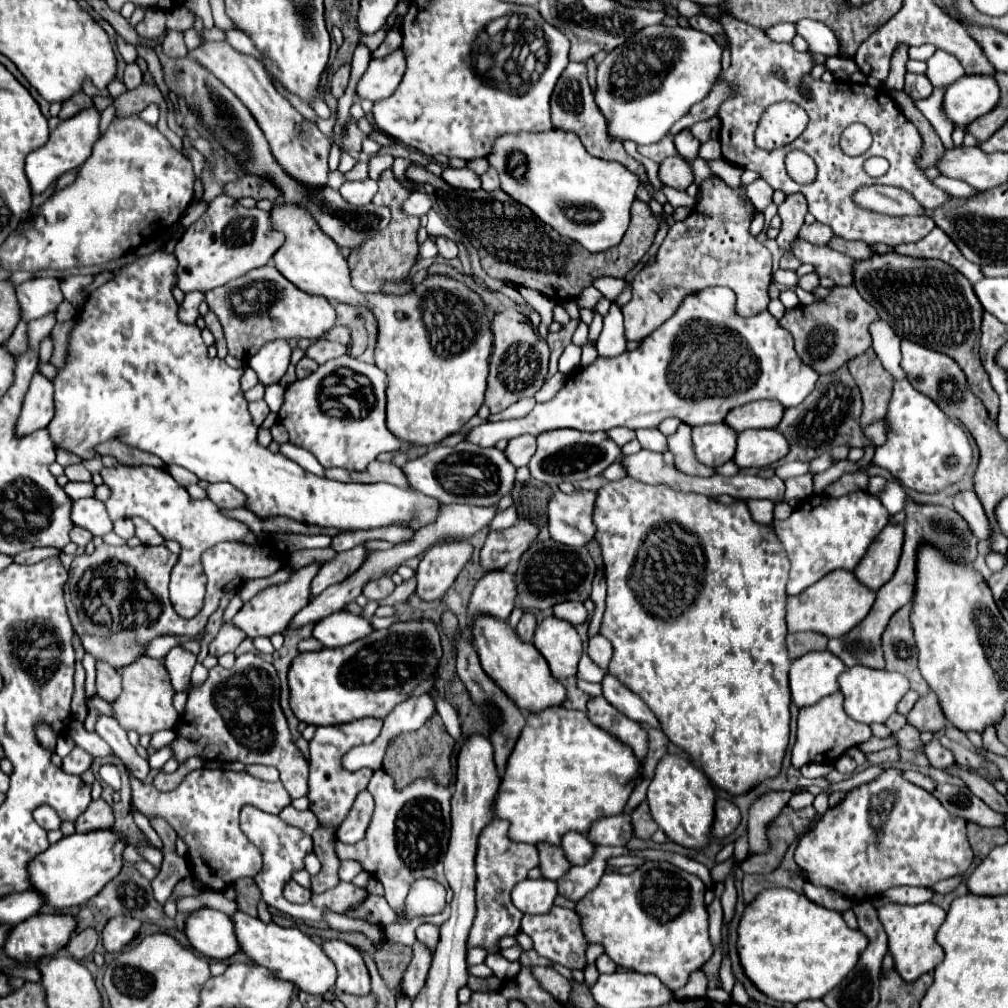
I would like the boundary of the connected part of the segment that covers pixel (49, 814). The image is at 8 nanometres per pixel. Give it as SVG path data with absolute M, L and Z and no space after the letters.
M39 807L35 813L33 813L33 817L35 817L35 821L45 829L45 831L51 831L51 829L59 829L59 825L61 825L61 819L57 817L57 813L53 811L53 809L49 809L49 807Z

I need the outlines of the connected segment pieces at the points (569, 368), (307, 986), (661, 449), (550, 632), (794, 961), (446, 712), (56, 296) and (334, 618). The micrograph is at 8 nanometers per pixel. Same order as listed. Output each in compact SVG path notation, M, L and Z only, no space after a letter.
M569 345L563 355L559 357L559 371L563 371L565 375L573 373L575 369L579 369L579 363L581 363L581 347L577 345Z
M237 911L233 915L233 921L237 925L237 937L241 941L241 951L247 953L247 957L271 969L279 979L291 983L299 991L305 991L309 995L327 995L329 989L333 989L337 981L337 969L333 961L323 953L323 949L311 941L305 933L301 933L297 927L279 927L275 923L263 923L259 917L245 915Z
M641 429L637 431L637 439L641 443L643 449L649 449L649 451L657 451L657 453L665 453L669 447L667 447L667 437L659 431L659 429Z
M545 617L535 631L533 645L549 663L555 679L567 679L577 673L583 655L583 641L573 625L559 617Z
M769 887L761 891L743 911L739 927L737 927L737 953L747 979L769 999L779 1003L793 1003L805 999L821 999L833 985L841 983L841 977L857 965L857 957L865 951L865 935L857 929L849 929L843 921L841 913L829 911L805 895L795 893L793 889L785 887Z
M435 687L433 688L432 693L436 695L436 710L442 718L445 728L447 728L446 731L453 737L453 739L455 739L456 742L460 741L462 738L462 732L456 711L441 697L441 695L439 695L439 693L437 693Z
M59 279L25 281L17 287L17 299L21 303L21 317L27 322L55 313L59 303L63 301Z
M337 611L317 621L317 625L313 627L313 637L321 641L325 647L343 647L369 635L371 631L373 629L369 625L369 619Z

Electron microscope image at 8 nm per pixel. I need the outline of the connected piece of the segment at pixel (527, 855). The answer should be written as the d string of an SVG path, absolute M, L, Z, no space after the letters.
M493 819L479 835L477 841L477 857L475 857L475 891L477 891L477 917L473 921L473 927L467 937L467 949L479 947L487 953L499 953L501 945L499 941L507 935L515 937L521 931L521 917L523 913L515 909L511 903L511 889L527 879L529 869L539 865L539 851L533 845L515 843L507 839L509 823L501 819Z

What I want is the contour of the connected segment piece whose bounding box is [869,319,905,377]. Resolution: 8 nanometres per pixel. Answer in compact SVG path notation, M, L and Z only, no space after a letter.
M875 321L869 325L871 329L871 339L873 339L873 349L877 353L877 357L881 359L881 363L885 365L885 369L893 375L893 377L905 377L905 373L899 369L899 337L893 333L893 329L885 323L885 321Z

